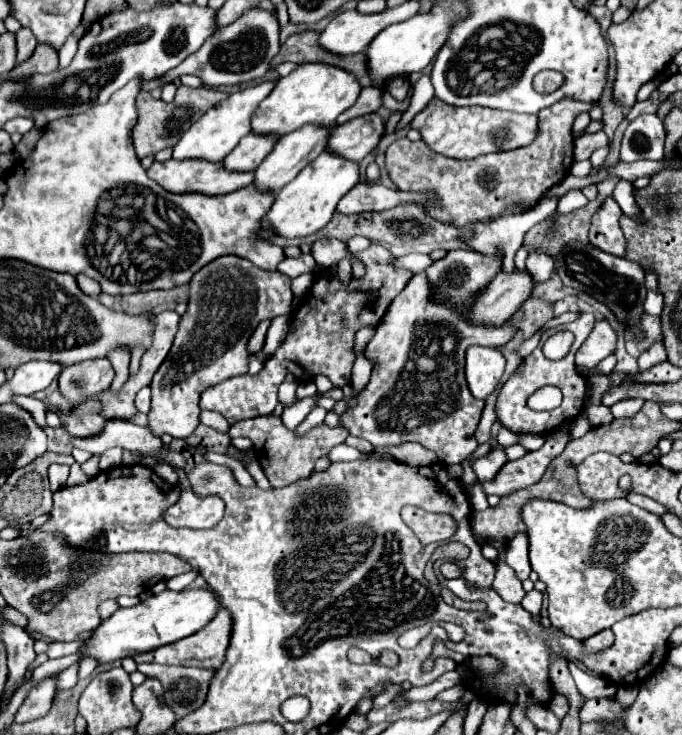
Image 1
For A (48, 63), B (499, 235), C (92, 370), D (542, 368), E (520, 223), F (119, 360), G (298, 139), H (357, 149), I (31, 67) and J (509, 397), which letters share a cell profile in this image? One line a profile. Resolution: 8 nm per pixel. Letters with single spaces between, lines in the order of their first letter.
A I
B E
C
D J
F
G
H

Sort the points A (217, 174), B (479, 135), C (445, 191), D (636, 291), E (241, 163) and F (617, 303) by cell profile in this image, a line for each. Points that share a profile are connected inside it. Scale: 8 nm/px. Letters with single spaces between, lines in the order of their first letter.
A
B
C
D F
E

